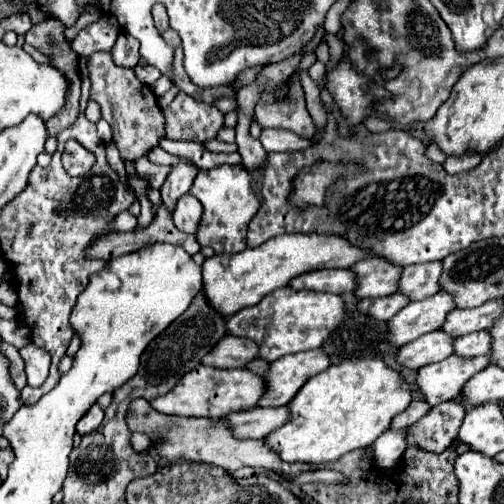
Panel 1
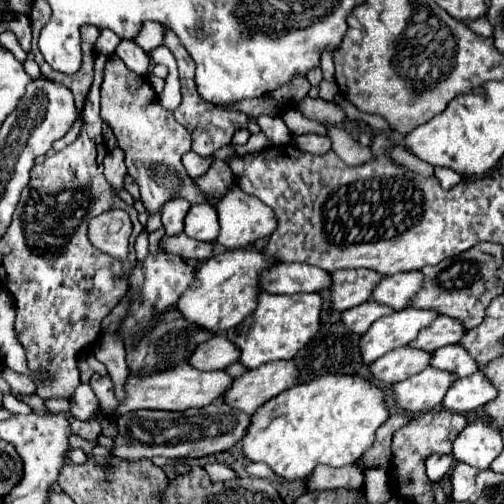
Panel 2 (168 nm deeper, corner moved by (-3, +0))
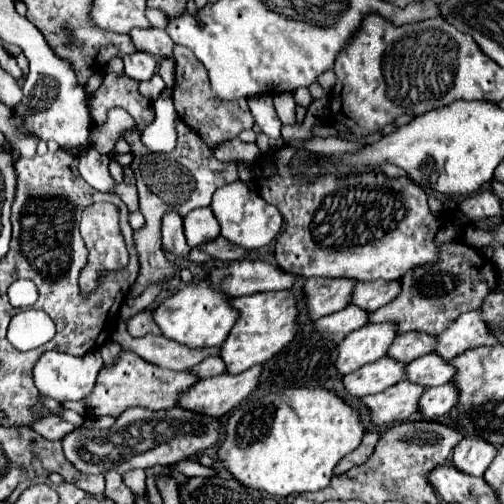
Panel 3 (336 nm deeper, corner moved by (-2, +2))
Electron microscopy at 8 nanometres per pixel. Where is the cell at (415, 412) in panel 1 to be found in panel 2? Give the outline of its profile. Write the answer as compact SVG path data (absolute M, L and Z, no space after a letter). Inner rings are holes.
M395 414L391 416L379 430L375 436L373 446L359 458L357 464L365 464L369 468L389 468L389 460L391 460L391 438L395 434L395 430L399 430L401 426L405 426L409 422L409 418L405 414Z

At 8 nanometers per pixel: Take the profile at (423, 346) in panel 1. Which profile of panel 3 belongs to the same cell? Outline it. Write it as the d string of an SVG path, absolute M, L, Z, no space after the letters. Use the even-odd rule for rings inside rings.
M384 356L376 362L370 362L356 372L350 372L344 376L342 384L352 396L368 396L386 390L390 384L396 384L406 374L406 364Z

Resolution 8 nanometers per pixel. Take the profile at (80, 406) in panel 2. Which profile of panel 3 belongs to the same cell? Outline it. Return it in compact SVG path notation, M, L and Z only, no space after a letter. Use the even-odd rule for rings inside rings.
M44 352L38 358L38 364L34 366L34 382L36 388L42 396L50 396L54 400L58 400L60 404L68 402L68 400L84 400L86 396L90 396L90 392L94 390L96 384L96 376L102 370L102 358L100 352L88 352L90 356L70 356L64 352Z

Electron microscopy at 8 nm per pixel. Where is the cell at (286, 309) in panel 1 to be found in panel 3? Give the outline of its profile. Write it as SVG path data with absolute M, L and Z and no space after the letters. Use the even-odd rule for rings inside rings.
M290 290L284 292L262 292L252 296L232 298L232 306L240 310L232 332L222 344L222 360L230 374L240 374L254 364L266 364L270 356L276 356L298 332L298 304Z

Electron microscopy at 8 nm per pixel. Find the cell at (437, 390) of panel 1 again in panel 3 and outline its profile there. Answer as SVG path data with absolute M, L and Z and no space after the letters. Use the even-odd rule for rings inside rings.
M402 380L384 392L364 396L362 402L370 408L372 420L376 424L392 424L392 422L404 422L414 412L418 412L418 400L422 398L422 392L426 388L418 382Z

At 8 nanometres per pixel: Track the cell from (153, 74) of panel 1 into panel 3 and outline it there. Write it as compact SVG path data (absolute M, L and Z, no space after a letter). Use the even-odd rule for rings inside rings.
M168 58L160 60L158 74L166 80L166 88L172 88L172 86L174 86L174 62L170 62Z

